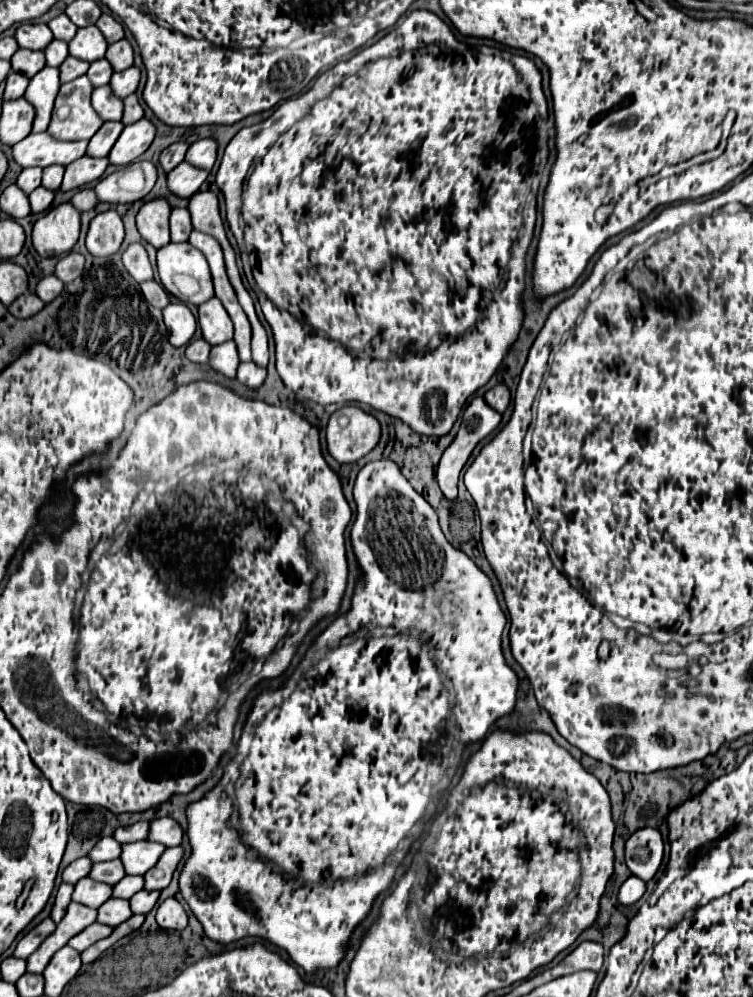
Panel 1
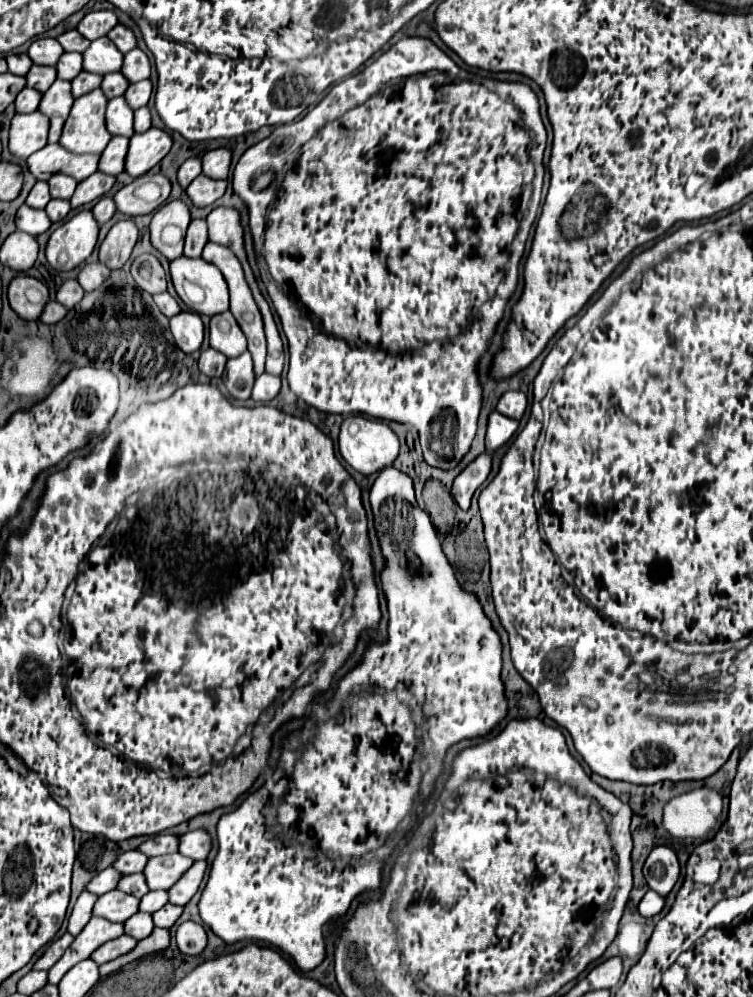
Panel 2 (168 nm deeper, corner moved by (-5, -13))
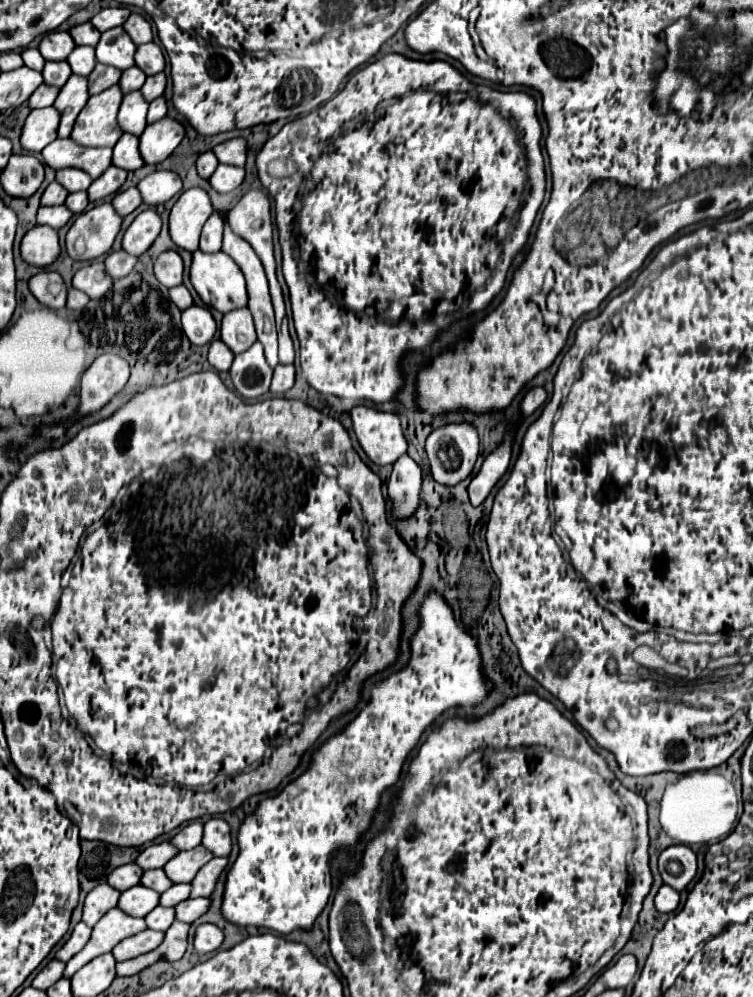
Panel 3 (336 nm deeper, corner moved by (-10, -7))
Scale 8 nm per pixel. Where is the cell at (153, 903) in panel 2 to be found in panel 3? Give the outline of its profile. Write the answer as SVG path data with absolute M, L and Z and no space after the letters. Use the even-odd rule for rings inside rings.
M172 885L172 889L166 889L166 893L160 895L160 905L174 907L176 903L188 899L188 895L190 895L190 885Z

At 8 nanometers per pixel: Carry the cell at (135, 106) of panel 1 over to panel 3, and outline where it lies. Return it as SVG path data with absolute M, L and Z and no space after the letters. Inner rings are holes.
M158 97L148 107L148 123L154 123L154 121L162 119L164 115L166 115L166 101L164 101L164 97Z

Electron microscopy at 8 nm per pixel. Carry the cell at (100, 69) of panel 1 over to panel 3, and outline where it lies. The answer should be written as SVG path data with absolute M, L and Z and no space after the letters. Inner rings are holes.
M130 67L122 71L118 87L122 89L122 93L132 93L132 91L138 91L144 81L146 81L146 75L138 67Z

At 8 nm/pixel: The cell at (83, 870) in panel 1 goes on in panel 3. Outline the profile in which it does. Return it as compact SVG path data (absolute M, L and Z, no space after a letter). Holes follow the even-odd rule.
M128 863L128 865L116 867L108 875L106 881L108 881L108 885L112 885L118 891L126 891L126 889L130 889L130 887L134 887L134 885L140 883L140 875L142 875L140 867L136 863Z

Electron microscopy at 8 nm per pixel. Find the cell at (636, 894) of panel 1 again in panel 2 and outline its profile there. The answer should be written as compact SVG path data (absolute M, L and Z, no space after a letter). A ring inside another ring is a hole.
M649 891L649 893L643 897L643 901L639 903L639 913L641 913L643 917L655 917L657 913L663 911L663 907L665 907L665 897L661 897L661 895L655 893L655 891Z

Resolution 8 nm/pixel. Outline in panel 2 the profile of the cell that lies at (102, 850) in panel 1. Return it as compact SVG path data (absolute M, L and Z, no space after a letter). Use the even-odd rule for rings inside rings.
M127 851L123 855L119 855L119 859L113 863L113 867L117 871L121 871L123 875L129 875L129 873L141 873L147 865L149 857L143 855L141 851Z

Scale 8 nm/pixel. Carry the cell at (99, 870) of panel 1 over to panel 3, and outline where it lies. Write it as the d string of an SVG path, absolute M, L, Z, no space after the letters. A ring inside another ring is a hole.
M150 869L150 871L144 871L142 873L142 879L140 879L140 883L144 885L144 887L150 887L150 889L154 889L154 891L158 891L158 893L164 893L172 883L170 883L170 879L164 875L164 871L162 869Z

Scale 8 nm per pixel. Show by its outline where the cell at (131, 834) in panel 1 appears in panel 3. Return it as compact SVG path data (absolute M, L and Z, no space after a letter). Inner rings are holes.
M192 821L190 825L182 827L170 841L172 845L176 845L176 849L194 849L200 845L202 839L202 823L200 821Z

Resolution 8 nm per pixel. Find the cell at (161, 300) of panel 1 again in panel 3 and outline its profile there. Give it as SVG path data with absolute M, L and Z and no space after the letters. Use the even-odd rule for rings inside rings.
M184 285L172 287L172 289L170 289L170 299L172 299L172 303L176 303L180 309L188 309L188 307L192 305L192 295L190 295L190 291L188 291Z

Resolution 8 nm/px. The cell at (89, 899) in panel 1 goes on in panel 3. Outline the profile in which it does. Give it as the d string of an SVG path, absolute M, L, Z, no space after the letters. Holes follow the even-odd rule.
M136 885L136 887L120 893L118 907L132 917L146 917L158 905L158 897L160 897L160 893L144 887L144 885Z

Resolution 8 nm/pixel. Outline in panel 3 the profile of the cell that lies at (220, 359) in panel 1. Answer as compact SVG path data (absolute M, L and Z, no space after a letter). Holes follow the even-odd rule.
M258 341L248 351L234 357L230 377L236 391L246 399L254 399L268 393L272 369L264 359L262 345Z

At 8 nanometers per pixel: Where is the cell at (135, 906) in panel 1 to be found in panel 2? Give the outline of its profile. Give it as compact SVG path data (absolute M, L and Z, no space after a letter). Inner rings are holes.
M167 903L167 907L163 907L161 911L153 913L153 919L155 919L155 925L157 925L157 927L167 927L167 929L171 929L181 915L183 915L183 907L177 907L177 905L173 905L173 903Z

